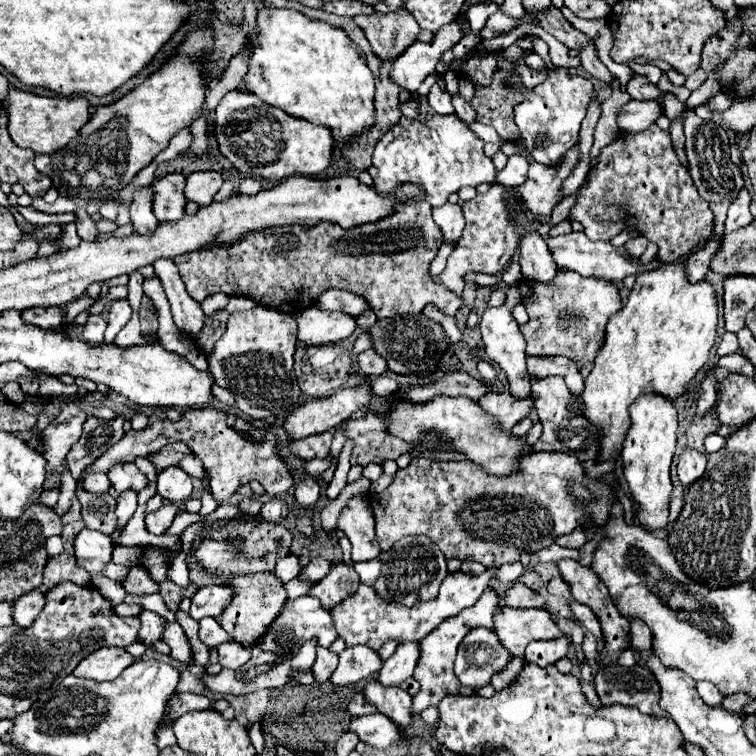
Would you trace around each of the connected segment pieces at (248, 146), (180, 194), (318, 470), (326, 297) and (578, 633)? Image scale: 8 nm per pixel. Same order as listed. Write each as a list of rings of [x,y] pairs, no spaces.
[[[230,91],[224,95],[214,113],[214,133],[224,157],[246,177],[264,181],[282,181],[288,175],[318,175],[332,163],[332,131],[292,117],[282,109],[264,105],[248,91]]]
[[[168,173],[152,183],[154,189],[154,215],[158,221],[180,219],[184,215],[186,177],[180,173]]]
[[[332,455],[324,459],[310,459],[304,463],[304,471],[308,471],[310,475],[322,475],[326,469],[330,469],[330,465],[332,465]]]
[[[330,289],[328,293],[322,293],[318,297],[318,307],[324,309],[324,311],[342,311],[342,313],[348,313],[352,317],[358,317],[362,315],[370,305],[364,297],[356,295],[356,293],[350,293],[350,291],[336,291],[336,289]]]
[[[560,617],[556,623],[558,623],[558,627],[562,629],[562,633],[568,635],[568,639],[572,639],[572,643],[576,645],[576,651],[580,653],[580,651],[582,651],[580,645],[582,645],[582,637],[584,637],[584,633],[582,633],[582,627],[578,625],[578,621],[574,621],[574,619],[566,619],[566,617]]]

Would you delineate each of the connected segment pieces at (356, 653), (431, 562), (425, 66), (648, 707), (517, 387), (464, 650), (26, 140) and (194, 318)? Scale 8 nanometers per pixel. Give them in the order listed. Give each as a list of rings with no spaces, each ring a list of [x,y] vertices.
[[[366,645],[346,647],[340,653],[340,663],[338,663],[336,671],[332,673],[330,681],[334,685],[350,685],[360,679],[374,677],[378,673],[378,669],[382,667],[382,663],[384,661],[382,661],[380,653]]]
[[[424,535],[402,537],[400,541],[396,541],[396,545],[392,545],[390,551],[382,551],[378,559],[382,563],[382,573],[374,583],[376,593],[388,603],[396,603],[404,607],[412,607],[414,603],[434,599],[440,581],[448,575],[444,553],[440,553],[440,549],[436,549],[436,545],[428,541],[428,537]]]
[[[454,21],[454,25],[440,29],[440,33],[434,35],[432,43],[416,41],[412,43],[392,65],[390,79],[400,85],[402,89],[416,93],[416,89],[422,85],[422,81],[434,73],[440,55],[446,49],[452,49],[462,39],[460,25]]]
[[[612,663],[594,675],[596,693],[602,705],[632,705],[640,709],[640,713],[668,717],[658,705],[660,687],[652,673],[644,665],[634,665],[630,669]]]
[[[518,283],[510,285],[506,289],[506,301],[500,307],[488,307],[480,319],[480,331],[482,331],[482,341],[484,341],[484,351],[486,355],[500,365],[500,369],[504,369],[508,381],[510,381],[510,393],[514,393],[514,397],[526,397],[530,393],[530,377],[528,377],[528,369],[526,369],[526,341],[518,329],[518,323],[512,317],[512,309],[520,303],[520,289]]]
[[[474,629],[460,643],[454,673],[462,685],[478,689],[488,685],[496,673],[504,671],[508,661],[510,653],[494,631]]]
[[[12,87],[4,105],[8,111],[8,133],[12,141],[18,147],[30,147],[36,155],[52,155],[58,149],[66,147],[74,137],[78,137],[80,129],[90,121],[90,103],[86,97],[40,97]]]
[[[160,259],[154,265],[156,275],[162,281],[162,287],[166,291],[166,297],[172,305],[174,323],[178,329],[186,331],[188,335],[196,335],[204,325],[204,311],[200,309],[200,303],[196,303],[192,297],[188,297],[184,289],[184,281],[176,273],[176,265],[168,259]]]

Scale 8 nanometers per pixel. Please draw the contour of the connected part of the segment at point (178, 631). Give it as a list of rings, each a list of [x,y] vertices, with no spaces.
[[[168,623],[168,629],[164,631],[164,637],[162,637],[170,649],[172,649],[172,657],[180,663],[186,663],[190,665],[192,663],[192,649],[190,649],[190,643],[186,639],[186,633],[182,631],[182,627],[178,623]]]

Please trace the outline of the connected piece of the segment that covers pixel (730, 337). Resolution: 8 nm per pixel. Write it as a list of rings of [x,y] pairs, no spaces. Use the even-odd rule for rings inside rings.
[[[726,333],[722,339],[720,339],[720,345],[718,345],[718,355],[724,357],[724,355],[730,355],[738,351],[738,341],[736,341],[736,335],[734,333]]]

